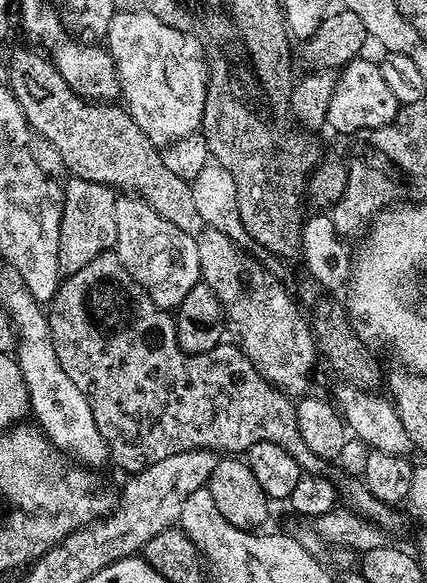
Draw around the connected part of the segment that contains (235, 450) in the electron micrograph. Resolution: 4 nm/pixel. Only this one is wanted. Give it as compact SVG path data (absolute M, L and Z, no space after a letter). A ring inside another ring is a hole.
M106 252L95 256L95 260L91 260L91 264L86 264L84 268L79 268L79 272L68 275L61 285L58 286L53 301L48 303L47 317L49 319L51 340L55 348L55 356L63 368L63 372L67 372L67 376L71 376L72 382L79 387L79 392L83 392L83 396L87 396L87 404L91 404L91 416L95 416L95 424L99 424L99 432L103 432L103 440L107 440L107 448L109 449L112 465L115 464L119 469L126 470L124 472L126 475L135 475L143 468L155 464L155 460L163 460L167 456L175 456L175 452L211 450L224 452L229 456L237 456L242 452L249 451L251 444L270 442L271 444L279 444L283 448L287 448L287 452L291 452L291 456L295 456L295 460L300 464L302 471L306 475L326 477L332 481L339 488L339 498L343 503L344 509L363 516L372 526L377 526L387 536L401 534L408 528L409 518L401 511L401 508L388 506L386 502L380 502L378 498L371 496L367 484L361 478L348 477L332 461L315 456L315 452L311 452L311 448L307 448L307 444L303 444L303 436L299 436L299 420L295 420L294 399L292 397L289 399L284 394L286 392L284 389L274 386L272 382L268 382L257 371L255 364L251 364L251 360L241 351L240 346L236 344L230 344L230 346L222 344L211 348L211 352L203 352L202 354L185 353L184 348L177 343L177 323L174 315L170 311L161 309L161 307L155 304L155 300L151 300L151 296L147 296L145 289L129 275L127 268L123 268L123 264L115 252Z

